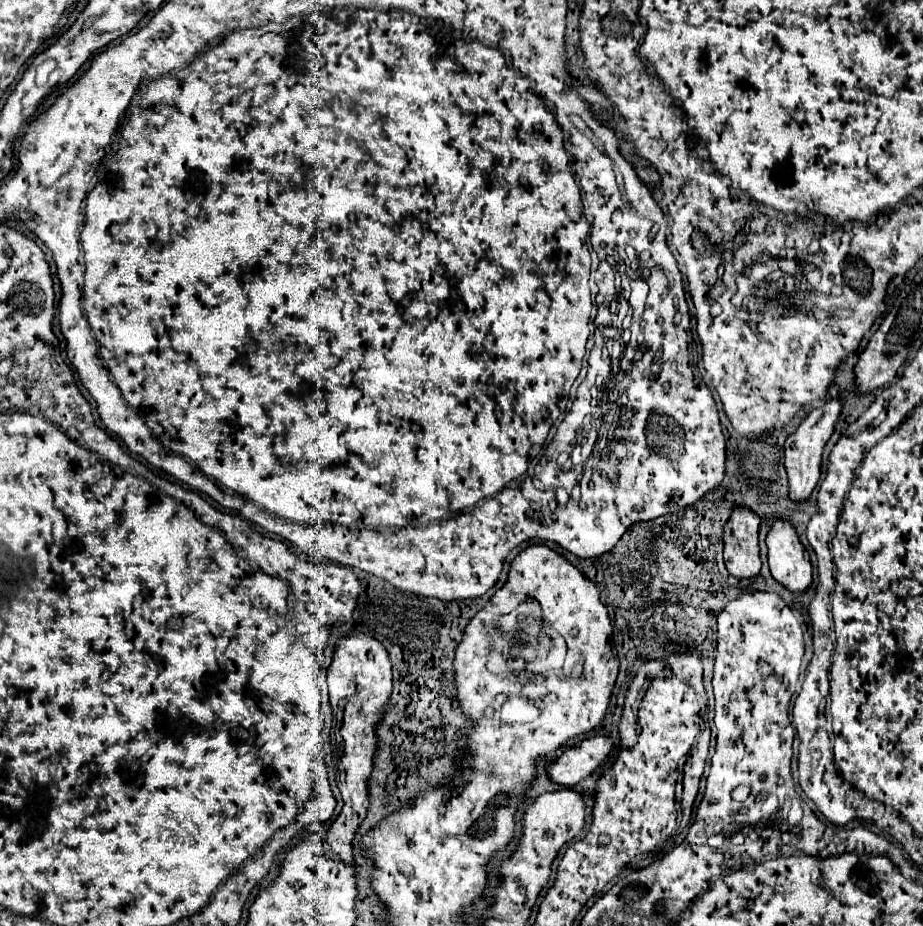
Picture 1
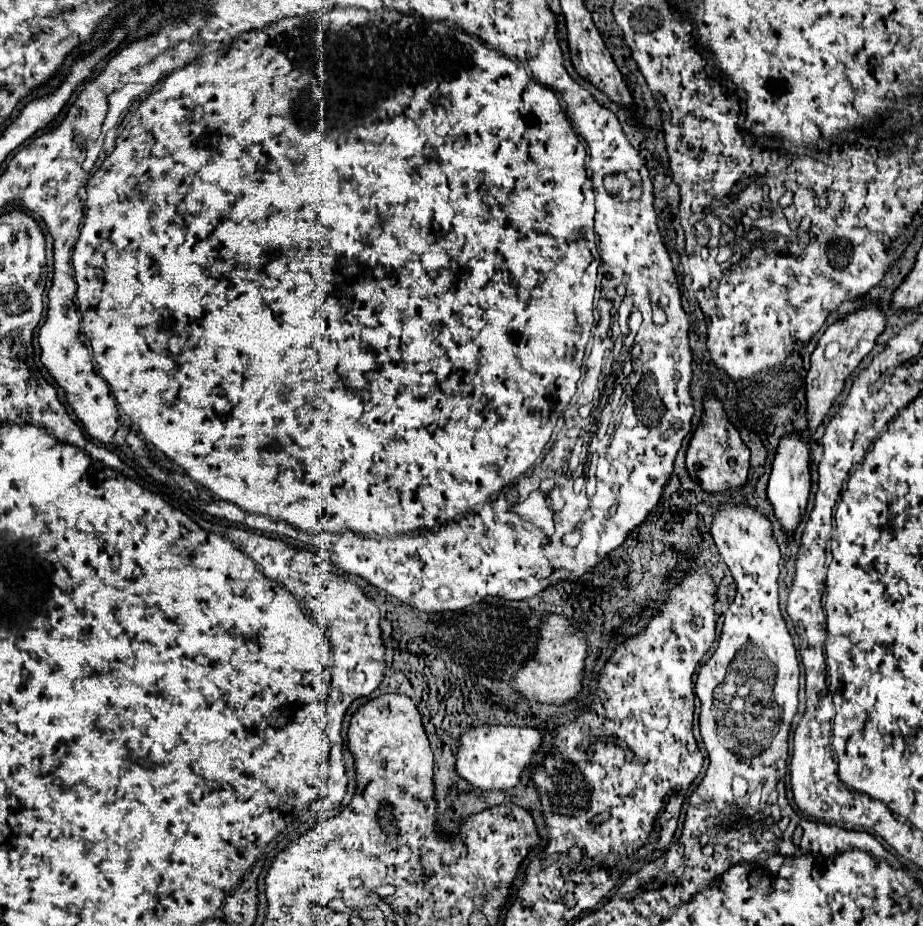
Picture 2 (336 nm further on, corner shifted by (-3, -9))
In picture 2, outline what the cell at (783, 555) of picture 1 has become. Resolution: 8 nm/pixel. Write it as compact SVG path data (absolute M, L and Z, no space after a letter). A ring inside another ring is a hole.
M788 434L780 440L766 494L784 534L792 536L802 520L808 494L810 494L810 448L808 448L808 440L804 434Z

